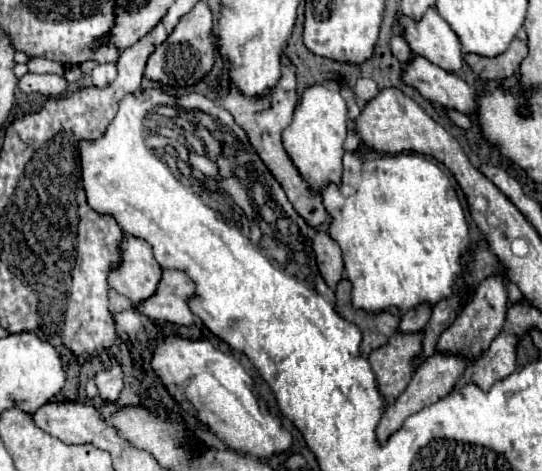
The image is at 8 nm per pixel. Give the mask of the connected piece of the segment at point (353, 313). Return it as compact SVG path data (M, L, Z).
M340 280L338 282L338 288L336 288L336 310L342 318L358 324L358 328L362 328L362 334L364 334L364 340L362 340L362 354L368 356L372 350L384 346L390 336L398 330L398 324L400 324L400 316L398 314L392 314L388 310L384 312L366 312L366 310L358 310L352 306L350 302L350 290L352 290L352 284L350 280Z

